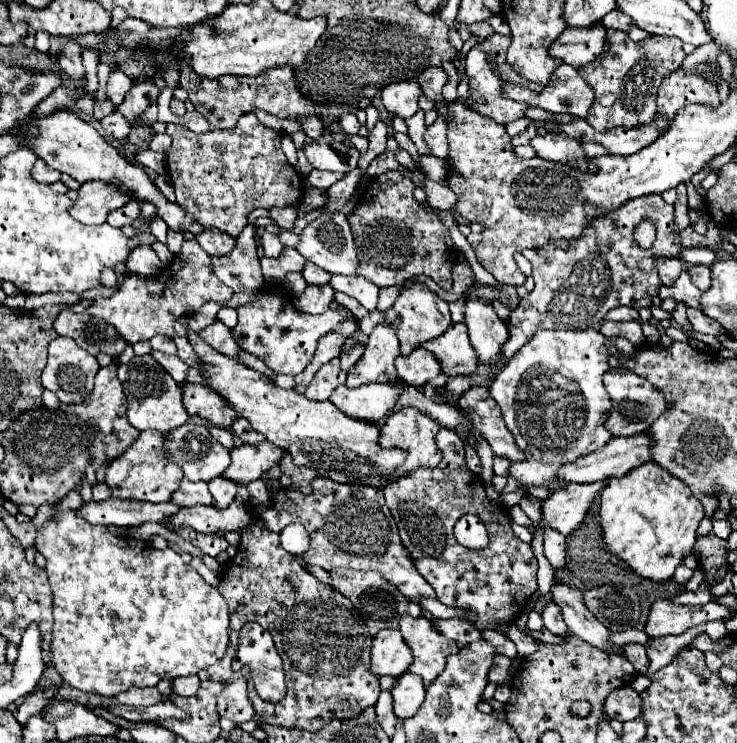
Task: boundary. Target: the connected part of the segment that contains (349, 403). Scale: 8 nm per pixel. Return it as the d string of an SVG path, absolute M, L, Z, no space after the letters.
M366 384L360 388L338 386L330 396L330 402L346 416L368 422L382 422L384 416L388 416L388 412L394 408L398 394L400 388L386 384Z

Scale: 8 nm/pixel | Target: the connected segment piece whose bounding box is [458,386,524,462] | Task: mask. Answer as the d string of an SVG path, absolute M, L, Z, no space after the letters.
M472 386L468 392L464 392L460 396L458 404L462 410L466 410L472 416L474 426L490 442L494 454L506 456L512 462L524 460L524 454L516 448L512 434L508 432L508 428L502 420L502 412L500 412L498 404L494 402L494 398L490 396L488 388Z

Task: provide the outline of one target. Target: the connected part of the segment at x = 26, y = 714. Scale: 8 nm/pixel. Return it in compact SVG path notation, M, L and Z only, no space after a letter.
M36 688L36 692L28 694L28 696L20 702L18 710L14 712L16 720L24 726L30 716L42 712L42 708L48 704L48 700L50 700L54 694L56 694L56 688Z

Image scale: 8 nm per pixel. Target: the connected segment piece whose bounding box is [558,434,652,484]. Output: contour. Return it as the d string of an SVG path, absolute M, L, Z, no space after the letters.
M634 434L634 436L628 436L628 438L612 438L604 448L584 456L584 458L572 462L572 464L560 466L558 476L560 476L560 480L574 482L574 484L588 484L588 482L600 482L600 480L610 478L610 476L624 476L632 468L652 460L648 446L650 446L650 438L642 436L642 434Z

